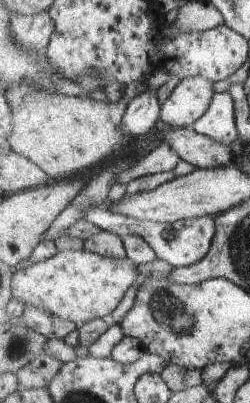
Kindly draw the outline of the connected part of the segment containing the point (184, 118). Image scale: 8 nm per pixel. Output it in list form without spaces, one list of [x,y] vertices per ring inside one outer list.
[[[205,77],[181,80],[174,92],[165,100],[160,119],[169,126],[190,128],[203,117],[214,101],[215,85]]]

